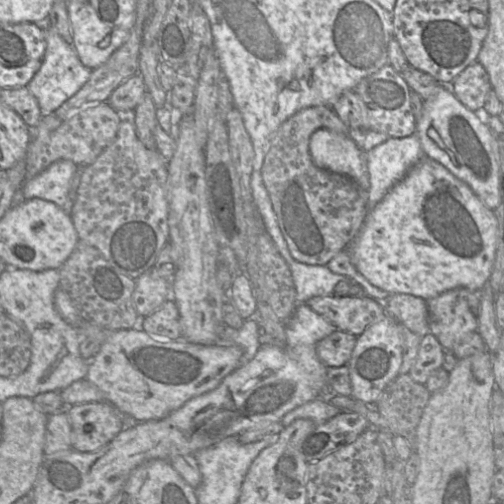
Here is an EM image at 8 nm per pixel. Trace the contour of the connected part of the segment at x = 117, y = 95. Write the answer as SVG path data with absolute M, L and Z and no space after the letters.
M138 73L113 90L107 102L117 113L133 122L133 111L145 94L145 83Z

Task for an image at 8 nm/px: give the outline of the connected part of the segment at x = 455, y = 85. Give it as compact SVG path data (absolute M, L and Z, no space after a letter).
M478 61L467 66L449 87L457 99L475 113L483 112L486 97L492 90L489 75Z

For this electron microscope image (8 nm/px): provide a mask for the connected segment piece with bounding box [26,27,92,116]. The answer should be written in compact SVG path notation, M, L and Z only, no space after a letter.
M47 27L44 32L47 42L44 59L40 69L26 86L37 99L43 116L54 112L77 93L88 81L92 71L82 65L74 47L67 43L54 28Z

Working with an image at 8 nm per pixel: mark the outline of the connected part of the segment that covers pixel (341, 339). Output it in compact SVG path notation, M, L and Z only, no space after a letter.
M335 330L316 344L316 353L327 367L347 365L357 337L342 330Z

